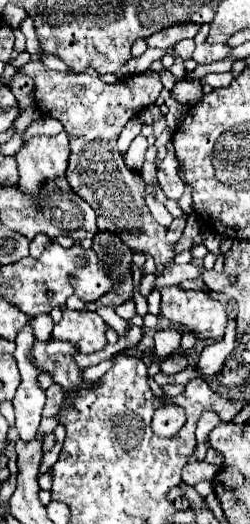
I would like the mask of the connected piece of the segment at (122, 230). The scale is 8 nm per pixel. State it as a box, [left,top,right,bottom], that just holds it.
[18,61,174,263]

